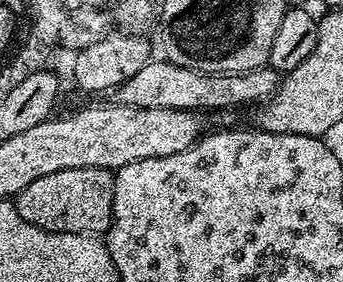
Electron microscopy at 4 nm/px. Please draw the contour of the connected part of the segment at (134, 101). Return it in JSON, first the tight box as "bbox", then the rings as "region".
{"bbox":[118,61,281,113],"region":[[[150,61],[142,69],[138,69],[138,73],[130,77],[130,81],[119,87],[118,99],[126,107],[183,111],[201,109],[209,113],[208,111],[224,111],[227,107],[244,107],[247,103],[259,104],[277,90],[281,78],[281,72],[274,71],[267,65],[258,68],[257,71],[246,71],[243,75],[206,75],[202,71],[186,69],[177,63]]]}

